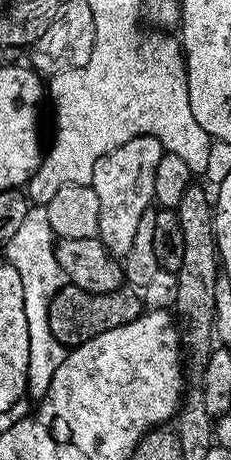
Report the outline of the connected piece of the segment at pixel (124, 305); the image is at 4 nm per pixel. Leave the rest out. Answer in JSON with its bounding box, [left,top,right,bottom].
[49,284,144,348]

